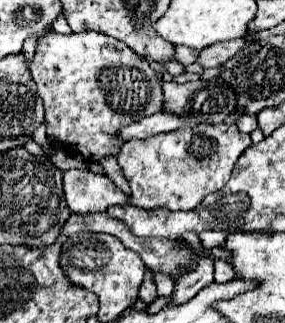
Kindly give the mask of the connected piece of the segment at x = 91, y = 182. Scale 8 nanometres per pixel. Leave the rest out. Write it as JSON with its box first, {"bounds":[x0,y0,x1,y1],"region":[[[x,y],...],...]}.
{"bounds":[63,169,128,213],"region":[[[70,169],[63,173],[63,191],[72,213],[100,213],[112,205],[128,205],[126,197],[106,175]]]}

